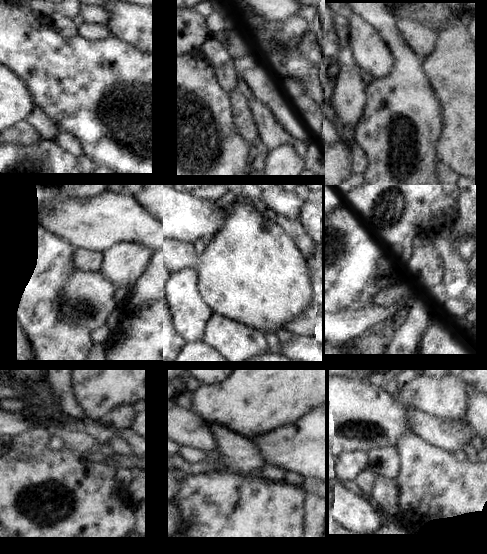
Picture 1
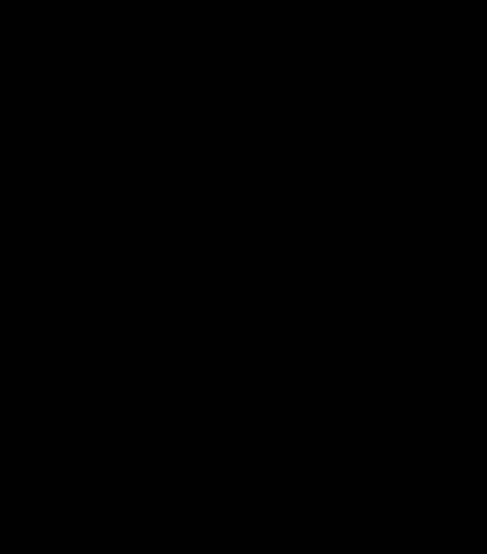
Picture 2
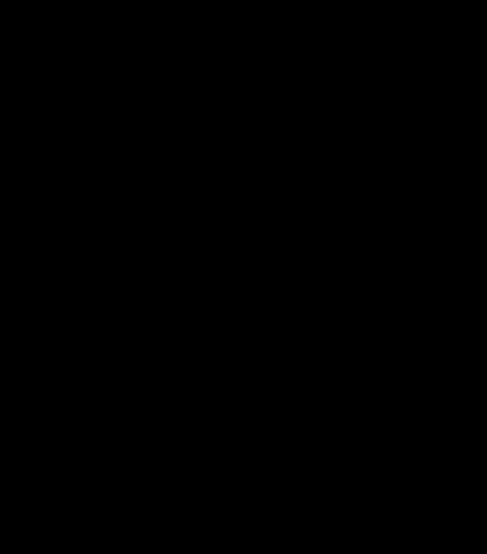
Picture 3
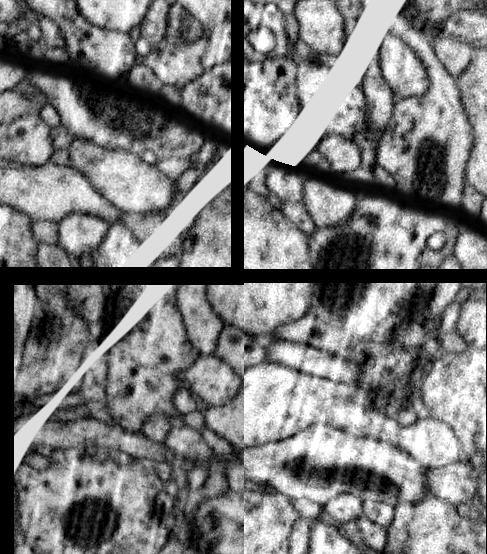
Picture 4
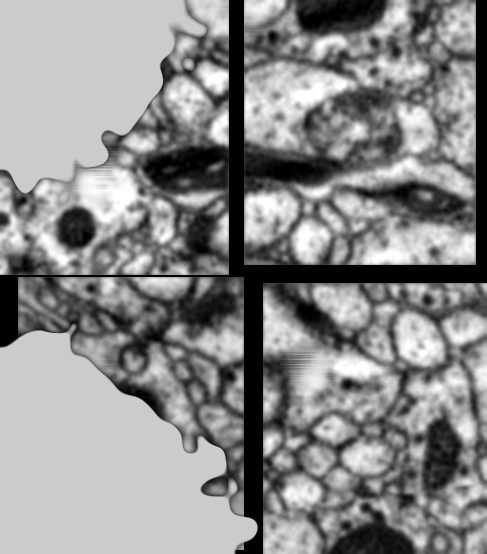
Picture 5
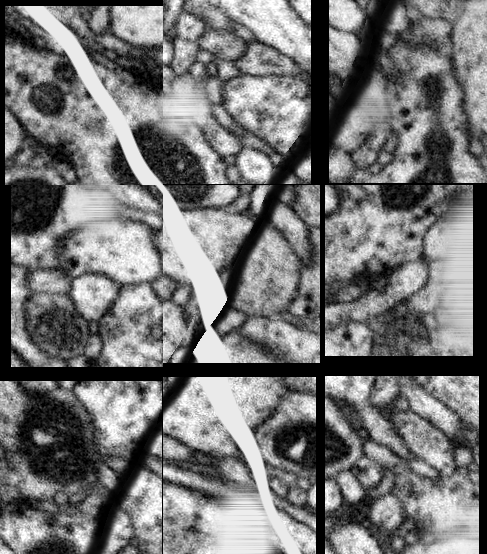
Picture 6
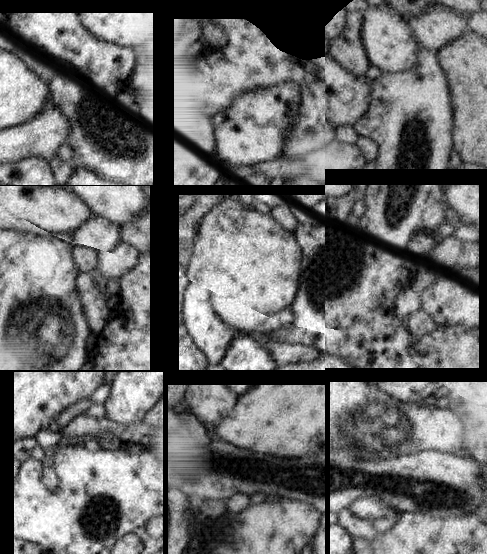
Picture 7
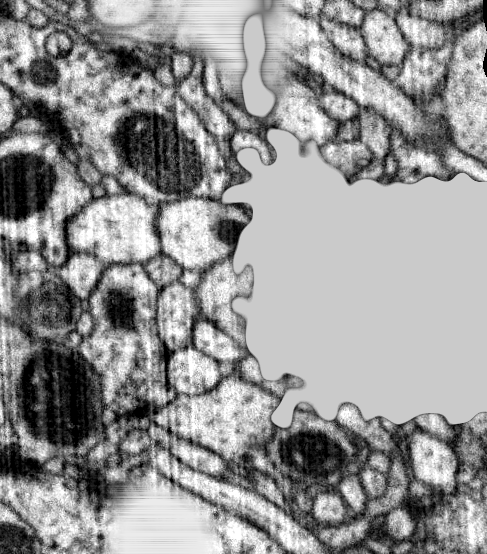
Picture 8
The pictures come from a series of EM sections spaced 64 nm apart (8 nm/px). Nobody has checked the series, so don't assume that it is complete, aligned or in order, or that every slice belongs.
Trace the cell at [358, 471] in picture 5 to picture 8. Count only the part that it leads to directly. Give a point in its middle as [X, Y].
[345, 160]

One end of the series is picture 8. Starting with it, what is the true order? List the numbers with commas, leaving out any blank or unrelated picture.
8, 6, 1, 4, 7, 5

